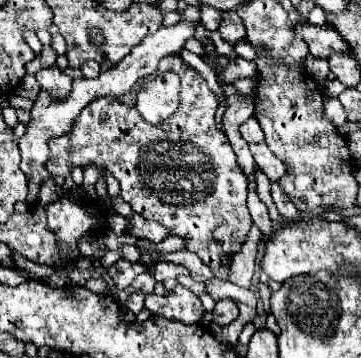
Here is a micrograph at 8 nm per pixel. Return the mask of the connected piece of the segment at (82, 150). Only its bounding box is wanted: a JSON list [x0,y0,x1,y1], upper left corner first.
[46,55,252,281]

